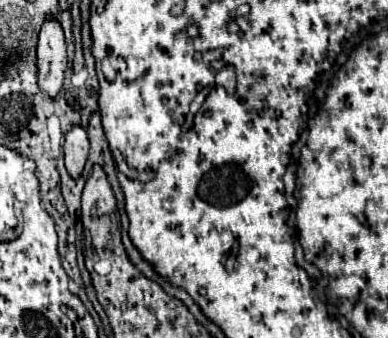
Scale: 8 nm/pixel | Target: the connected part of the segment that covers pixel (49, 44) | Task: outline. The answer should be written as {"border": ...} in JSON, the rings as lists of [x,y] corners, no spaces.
{"border":[[[47,19],[41,25],[39,47],[37,47],[37,67],[39,67],[39,75],[37,75],[39,87],[43,87],[47,95],[57,97],[67,69],[65,35],[57,19]]]}

